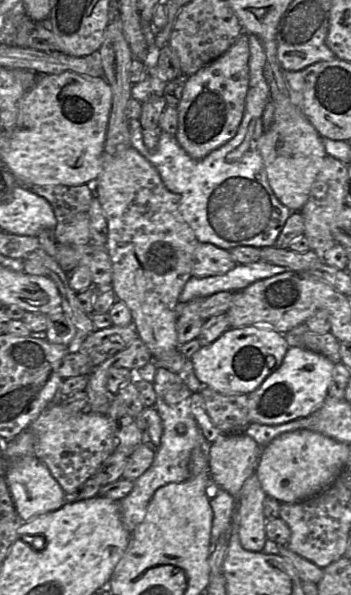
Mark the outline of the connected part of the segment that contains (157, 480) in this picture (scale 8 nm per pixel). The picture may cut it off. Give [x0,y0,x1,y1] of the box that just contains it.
[119,367,213,534]

